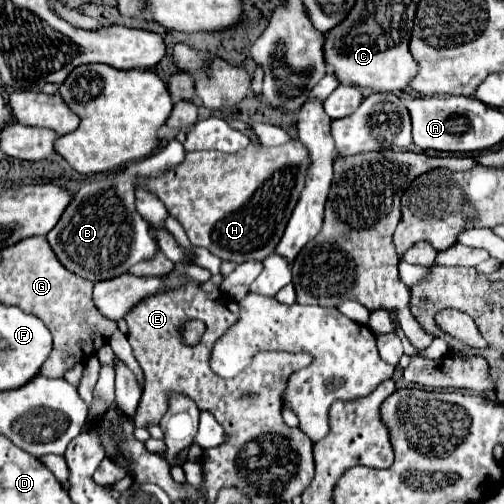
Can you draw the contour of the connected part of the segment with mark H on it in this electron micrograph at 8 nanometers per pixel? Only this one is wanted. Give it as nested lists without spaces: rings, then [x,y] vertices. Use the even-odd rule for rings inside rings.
[[[295,139],[279,147],[249,143],[247,149],[241,149],[237,153],[221,153],[221,151],[187,153],[185,161],[175,169],[167,171],[167,175],[139,181],[139,185],[145,185],[159,195],[169,215],[173,215],[183,225],[193,245],[205,245],[213,255],[221,257],[223,261],[235,261],[235,263],[245,263],[251,259],[263,261],[265,257],[271,255],[271,249],[275,249],[279,237],[285,231],[285,225],[305,187],[309,165],[311,165],[311,157],[305,145],[301,145]]]

